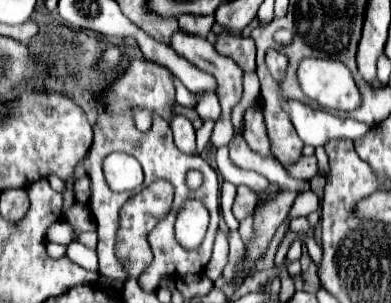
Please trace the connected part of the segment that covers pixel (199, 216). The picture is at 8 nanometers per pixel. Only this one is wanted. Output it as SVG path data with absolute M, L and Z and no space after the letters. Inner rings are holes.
M189 200L179 210L179 216L175 222L175 236L181 242L181 246L197 248L205 238L207 224L209 224L207 208L197 200Z

